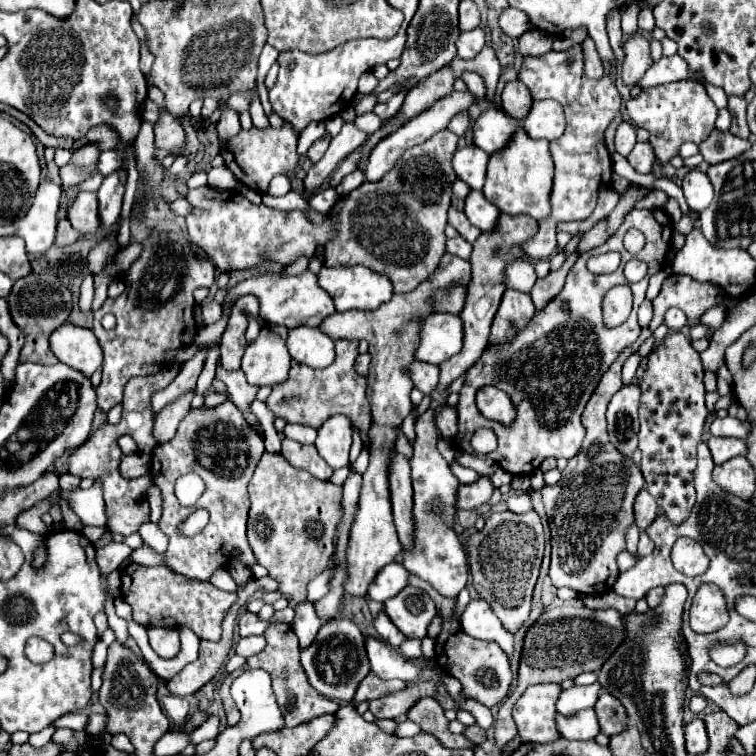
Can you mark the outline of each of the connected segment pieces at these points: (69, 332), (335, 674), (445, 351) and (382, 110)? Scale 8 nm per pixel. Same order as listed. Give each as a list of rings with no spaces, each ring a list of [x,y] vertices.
[[[69,321],[53,331],[51,351],[61,363],[83,371],[89,377],[103,361],[103,351],[95,333],[91,329],[77,327]]]
[[[349,619],[329,621],[329,625],[321,627],[313,645],[301,651],[301,665],[309,677],[309,683],[323,697],[351,703],[357,691],[357,685],[369,673],[369,659],[367,659],[365,645],[363,645],[363,633]]]
[[[431,313],[419,329],[415,359],[425,363],[441,363],[461,351],[463,329],[461,319],[451,313]]]
[[[397,91],[387,103],[379,103],[379,105],[375,105],[375,113],[377,113],[381,119],[389,119],[389,117],[393,117],[393,115],[399,111],[399,107],[403,105],[403,99],[405,99],[407,93],[409,93],[409,91]]]

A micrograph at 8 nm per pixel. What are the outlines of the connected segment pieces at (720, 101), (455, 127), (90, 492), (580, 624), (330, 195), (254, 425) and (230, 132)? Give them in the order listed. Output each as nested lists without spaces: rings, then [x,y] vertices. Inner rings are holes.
[[[705,85],[705,87],[707,87],[709,97],[713,99],[713,103],[717,105],[717,109],[727,107],[727,95],[725,95],[725,91],[723,91],[723,89],[717,89],[717,87],[711,87],[711,85]]]
[[[461,113],[461,115],[457,115],[457,117],[453,117],[453,119],[449,121],[447,129],[451,129],[453,133],[457,133],[457,135],[461,137],[461,135],[465,133],[467,125],[469,125],[469,115],[467,115],[467,113]]]
[[[95,481],[93,487],[83,489],[79,493],[69,493],[69,491],[55,491],[51,497],[69,497],[69,501],[73,501],[73,511],[79,515],[83,525],[101,525],[107,529],[105,525],[105,503],[103,503],[103,485],[101,481]]]
[[[553,607],[541,613],[541,617],[527,629],[523,639],[523,651],[519,659],[519,675],[517,675],[517,687],[511,691],[511,695],[503,701],[497,713],[495,721],[495,745],[503,753],[507,743],[511,743],[517,737],[517,727],[511,719],[511,707],[517,701],[517,697],[535,683],[561,683],[565,679],[575,679],[581,673],[587,671],[599,671],[601,665],[609,659],[613,649],[621,643],[621,613],[615,609],[603,609],[593,611],[587,607]]]
[[[323,189],[323,191],[319,191],[319,193],[315,193],[311,199],[309,199],[309,205],[315,209],[315,211],[319,211],[319,213],[329,213],[329,209],[335,205],[335,201],[339,199],[339,195],[335,193],[335,189]]]
[[[217,365],[217,377],[227,385],[227,391],[231,395],[231,401],[237,405],[237,409],[243,413],[245,421],[249,423],[251,429],[255,429],[259,435],[263,435],[261,431],[261,423],[259,419],[255,417],[255,413],[251,411],[251,403],[255,401],[255,395],[257,395],[257,387],[251,387],[247,381],[245,381],[245,375],[243,371],[223,371],[221,365]]]
[[[225,109],[221,113],[221,119],[217,123],[217,133],[219,133],[219,139],[229,139],[237,133],[237,129],[241,129],[239,125],[239,115],[235,111],[229,111]]]

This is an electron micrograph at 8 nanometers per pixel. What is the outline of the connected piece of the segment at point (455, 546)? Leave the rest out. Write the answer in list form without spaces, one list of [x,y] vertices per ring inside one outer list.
[[[427,411],[419,417],[415,425],[415,445],[413,445],[413,459],[411,459],[411,479],[413,479],[413,491],[415,491],[415,549],[411,553],[403,555],[403,567],[417,577],[429,581],[443,597],[455,599],[461,589],[467,585],[469,567],[467,567],[467,553],[453,531],[455,523],[455,491],[457,491],[457,477],[451,473],[447,461],[437,451],[437,431],[433,425],[433,411]]]

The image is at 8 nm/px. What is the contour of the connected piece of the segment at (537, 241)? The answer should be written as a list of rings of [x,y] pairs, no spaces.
[[[577,44],[567,51],[549,51],[539,57],[523,57],[519,81],[527,85],[531,95],[543,95],[561,103],[565,111],[565,133],[549,145],[551,157],[555,163],[555,177],[551,189],[551,213],[539,221],[539,231],[529,241],[521,243],[521,251],[529,261],[551,259],[551,253],[557,249],[555,243],[555,225],[559,221],[587,219],[597,203],[601,189],[611,183],[611,157],[605,147],[605,129],[615,113],[621,109],[621,95],[611,81],[609,71],[603,79],[589,79],[583,69],[582,46]]]

